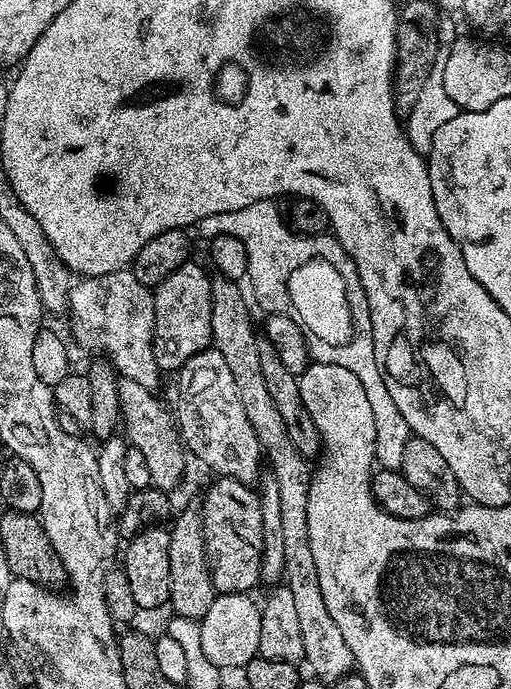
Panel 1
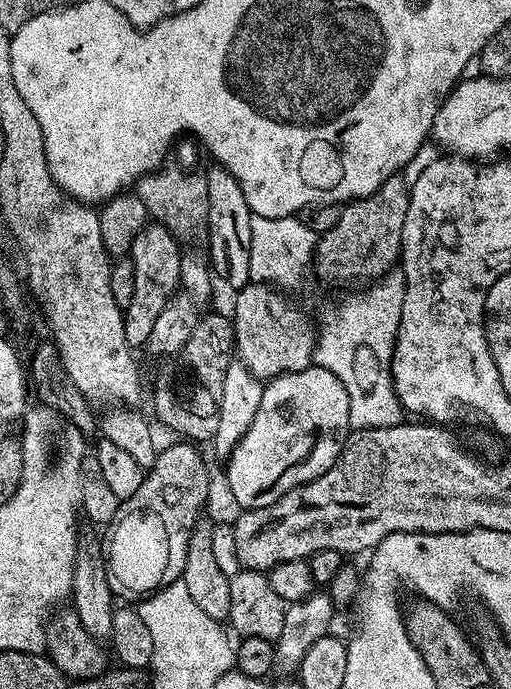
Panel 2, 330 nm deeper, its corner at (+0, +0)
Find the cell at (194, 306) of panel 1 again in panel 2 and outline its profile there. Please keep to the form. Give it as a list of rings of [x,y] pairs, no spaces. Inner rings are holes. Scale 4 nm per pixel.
[[[149,222],[134,238],[130,259],[134,262],[134,298],[130,298],[130,306],[123,309],[126,326],[126,342],[134,350],[143,349],[150,338],[150,330],[154,330],[154,322],[158,322],[158,314],[162,314],[162,306],[180,288],[181,245],[175,236],[170,234],[161,224]]]

